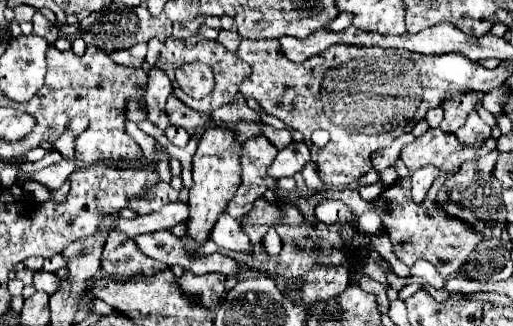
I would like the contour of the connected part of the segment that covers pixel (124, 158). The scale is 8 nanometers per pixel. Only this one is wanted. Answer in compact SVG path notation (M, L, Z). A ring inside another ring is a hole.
M51 46L45 58L47 76L43 88L31 98L31 102L19 104L19 108L29 110L35 120L47 120L47 142L55 142L59 134L65 132L73 116L87 114L89 128L75 142L77 160L83 164L107 164L117 168L139 166L143 162L143 152L135 140L125 134L125 118L129 98L139 98L138 89L146 89L147 73L141 68L123 68L115 64L105 52L91 46L83 58L71 52L59 52Z

